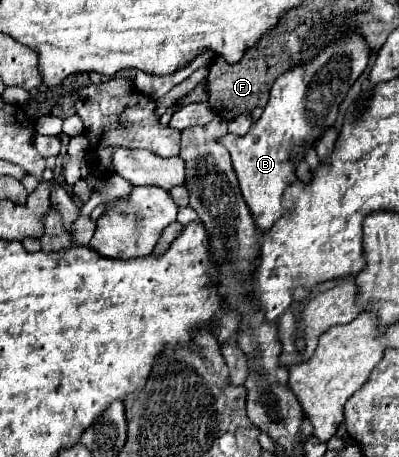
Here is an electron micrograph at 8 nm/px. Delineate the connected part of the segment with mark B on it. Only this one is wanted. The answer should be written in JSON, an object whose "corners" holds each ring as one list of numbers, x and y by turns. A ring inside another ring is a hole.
{"corners":[[349,30,335,38,333,42,329,42,327,46,323,46,323,50,309,62,303,62,303,64,295,64,293,68,289,68,285,74,281,74,273,86,271,86,271,92,269,92,269,102,267,106,263,108,263,114,257,122,251,124,251,130,245,134,245,136,235,136,235,134,227,134,223,138,223,144,225,148,229,150,231,154,231,162,233,162,233,168,235,168,235,174,237,174,237,180,239,180,239,188,241,188,241,194,249,206,249,210,255,214,255,222,257,222,257,228,265,230,265,228,271,228,271,224,275,220,281,218,283,214,283,206,281,206,281,196,283,196,283,190,297,180,295,176,295,168,293,168,293,158,295,156,303,156,303,150,305,150,305,144,313,144,315,138,319,138,329,126,335,124,337,120,337,112,339,112,339,104,343,102,347,90,351,88,351,84,359,78,359,74,365,70,367,66,367,60,369,60,369,44,367,44,367,38,357,32,349,34]]}

